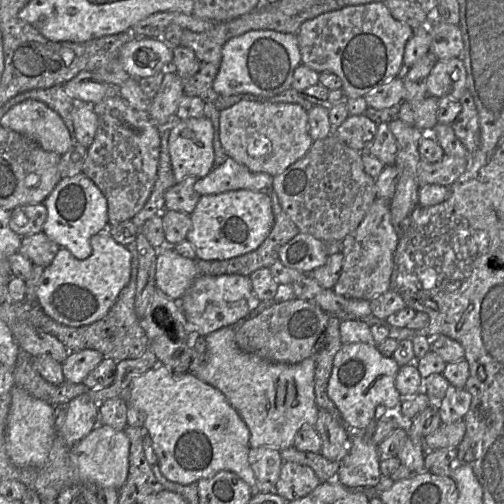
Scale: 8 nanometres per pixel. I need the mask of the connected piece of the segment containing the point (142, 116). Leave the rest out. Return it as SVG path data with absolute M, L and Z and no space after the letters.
M119 94L94 105L94 111L97 130L82 172L105 196L110 226L132 220L148 201L157 179L161 137L149 112L134 109Z

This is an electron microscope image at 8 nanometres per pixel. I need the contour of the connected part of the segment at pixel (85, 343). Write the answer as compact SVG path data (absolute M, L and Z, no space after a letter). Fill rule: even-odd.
M136 241L126 246L132 255L131 278L128 285L121 291L115 304L102 319L89 325L70 327L60 324L47 316L39 303L27 300L14 303L14 310L19 318L29 321L39 330L56 337L69 352L84 349L94 349L101 352L104 358L112 358L115 361L135 359L148 349L148 338L141 325L141 320L135 312L135 295L137 290L137 278L139 258Z

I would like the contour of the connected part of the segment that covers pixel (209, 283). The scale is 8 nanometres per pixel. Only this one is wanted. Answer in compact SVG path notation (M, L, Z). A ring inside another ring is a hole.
M199 275L187 292L178 301L191 329L206 336L223 327L231 326L241 319L247 319L260 300L254 294L249 276Z

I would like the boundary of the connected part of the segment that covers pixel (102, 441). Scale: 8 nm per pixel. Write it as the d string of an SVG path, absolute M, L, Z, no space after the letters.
M98 424L88 435L70 449L70 460L77 478L94 495L99 488L119 489L126 481L129 470L130 440L125 431Z

